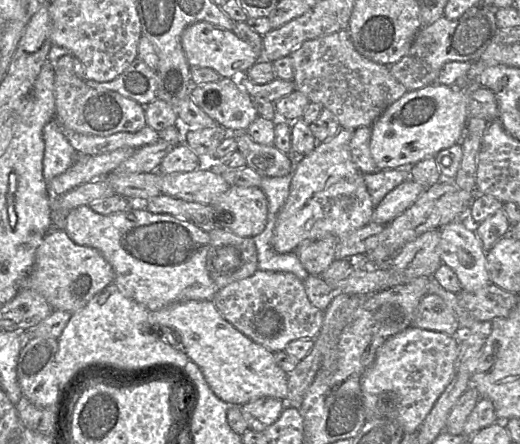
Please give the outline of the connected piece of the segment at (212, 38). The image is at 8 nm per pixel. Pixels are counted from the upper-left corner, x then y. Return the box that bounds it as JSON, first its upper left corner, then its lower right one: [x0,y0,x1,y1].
[181,21,259,78]

